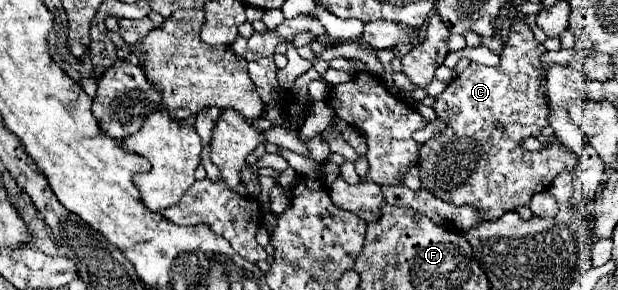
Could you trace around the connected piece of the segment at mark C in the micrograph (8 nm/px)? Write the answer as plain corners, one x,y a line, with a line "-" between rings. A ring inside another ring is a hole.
516,18
498,66
488,68
472,62
446,86
442,98
436,98
434,110
448,126
420,146
422,188
452,206
474,206
484,220
498,220
518,206
528,206
532,196
548,190
558,174
576,168
576,154
560,142
545,142
544,149
534,152
520,146
524,136
538,136
550,120
538,86
546,76
546,64
540,62
544,52
546,48
536,42
524,18
-
494,122
502,122
504,132
496,130

